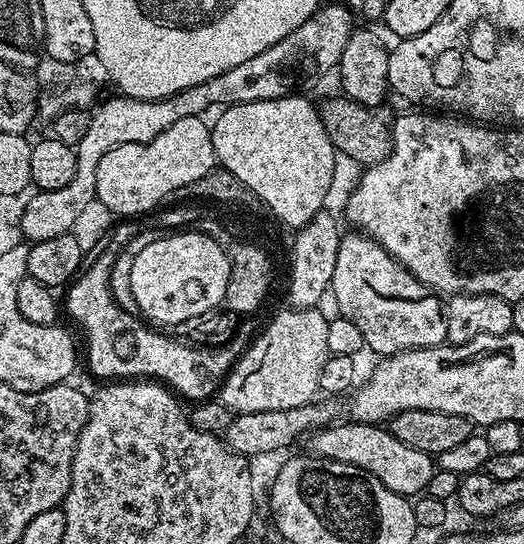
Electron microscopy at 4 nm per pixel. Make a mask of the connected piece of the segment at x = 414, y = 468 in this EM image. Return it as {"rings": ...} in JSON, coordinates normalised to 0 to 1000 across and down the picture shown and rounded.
{"rings":[[[662,774],[620,781],[597,790],[586,801],[586,827],[599,836],[613,836],[616,844],[635,844],[676,855],[683,862],[698,862],[737,899],[773,914],[794,914],[815,904],[821,877],[836,864],[826,838],[805,833],[805,825],[782,825],[760,803],[740,794],[739,783],[685,774]]]}

